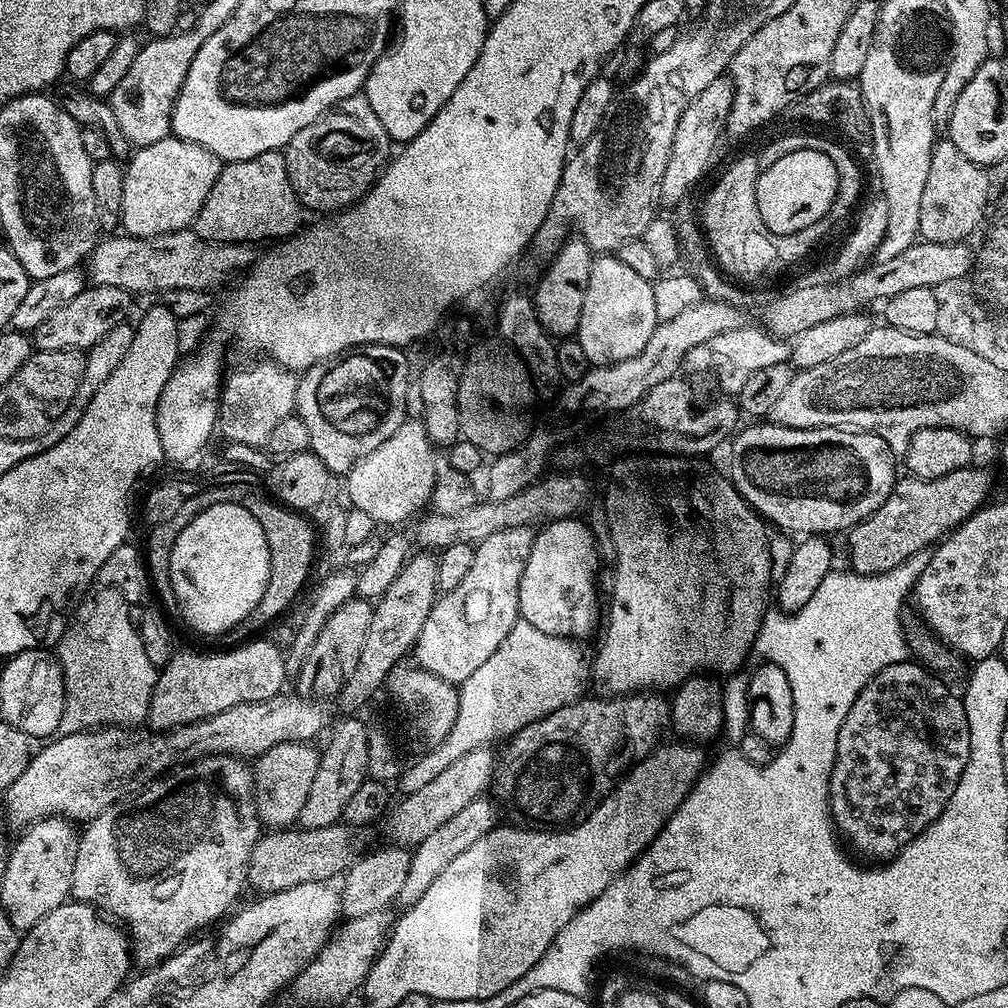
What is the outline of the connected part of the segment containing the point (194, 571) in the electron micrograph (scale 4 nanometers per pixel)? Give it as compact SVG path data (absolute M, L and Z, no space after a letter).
M212 502L196 513L194 522L178 534L174 550L170 554L170 582L176 595L176 608L184 620L196 632L204 636L216 636L219 632L231 633L243 622L250 610L262 602L266 582L270 578L270 550L258 518L242 506L231 502Z

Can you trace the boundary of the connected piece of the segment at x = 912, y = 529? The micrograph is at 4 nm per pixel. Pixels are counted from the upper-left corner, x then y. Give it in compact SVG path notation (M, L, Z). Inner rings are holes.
M976 467L959 468L942 478L933 480L923 480L914 475L909 475L908 480L897 479L886 502L882 502L882 506L878 506L878 510L866 517L861 524L856 524L855 527L849 529L847 536L849 536L851 569L860 576L877 576L879 572L889 572L894 566L906 562L910 554L918 554L931 549L948 533L966 523L975 512L985 507L989 499L987 498L988 491L992 488L991 474L984 468Z

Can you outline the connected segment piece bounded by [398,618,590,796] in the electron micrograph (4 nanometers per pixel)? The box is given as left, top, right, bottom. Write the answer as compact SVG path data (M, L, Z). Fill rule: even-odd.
M523 618L510 626L510 634L502 638L502 646L459 685L460 701L452 729L442 742L431 745L425 756L405 767L398 777L400 792L405 796L414 794L433 778L438 778L450 762L462 758L470 750L489 745L498 736L507 738L530 722L572 704L585 695L584 679L590 676L586 656L567 636L546 634L538 626L530 626Z

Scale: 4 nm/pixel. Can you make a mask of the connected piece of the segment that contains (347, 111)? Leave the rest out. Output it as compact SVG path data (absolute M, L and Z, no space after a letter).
M357 94L340 101L331 112L323 112L310 126L302 126L294 138L285 144L282 151L286 170L290 174L290 186L305 209L313 208L316 214L332 214L356 203L372 187L378 173L389 159L390 141L378 114L370 107L370 102L363 94Z

